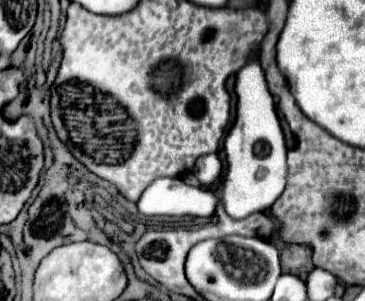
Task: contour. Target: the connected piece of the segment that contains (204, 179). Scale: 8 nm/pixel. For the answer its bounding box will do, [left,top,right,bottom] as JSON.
[193,154,221,186]

